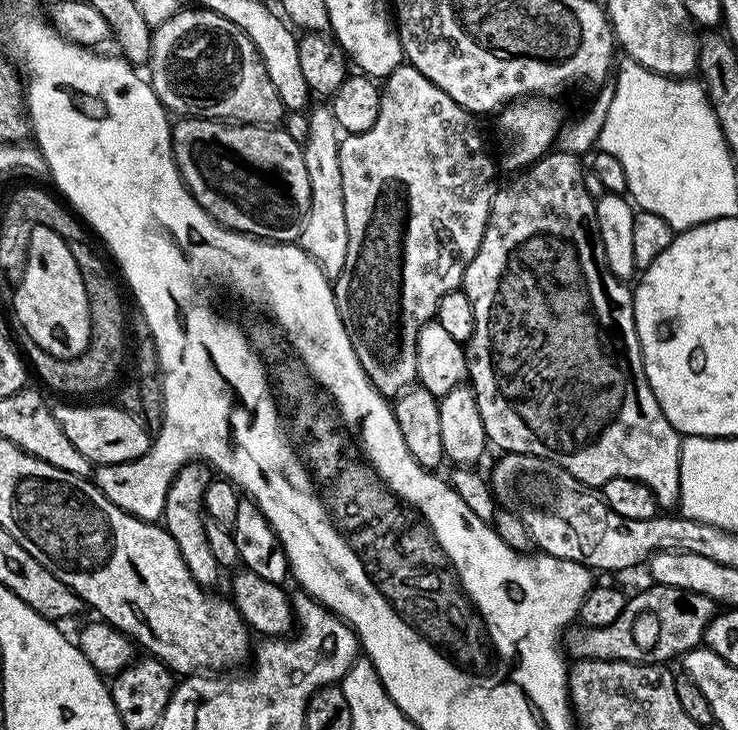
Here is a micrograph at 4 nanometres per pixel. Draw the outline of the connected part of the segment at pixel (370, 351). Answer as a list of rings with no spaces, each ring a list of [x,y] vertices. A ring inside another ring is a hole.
[[[402,62],[383,81],[378,106],[378,122],[365,132],[353,132],[345,135],[340,141],[340,165],[342,166],[342,198],[346,202],[346,226],[349,228],[349,245],[346,249],[346,262],[342,272],[334,280],[336,305],[342,318],[342,326],[346,326],[346,334],[354,346],[354,354],[358,354],[358,362],[375,386],[385,398],[395,398],[417,383],[418,370],[418,334],[424,324],[429,323],[436,315],[436,307],[446,294],[457,291],[464,283],[466,266],[478,254],[478,246],[482,242],[482,234],[486,230],[486,222],[490,214],[492,195],[498,187],[492,181],[498,173],[498,164],[490,153],[484,149],[484,136],[476,125],[477,117],[468,112],[446,90],[438,90],[426,74],[407,62]]]

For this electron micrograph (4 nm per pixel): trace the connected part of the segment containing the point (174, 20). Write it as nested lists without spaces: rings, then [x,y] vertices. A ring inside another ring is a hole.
[[[193,6],[181,7],[172,17],[152,29],[152,45],[146,65],[152,71],[150,83],[156,97],[164,103],[169,113],[184,118],[211,118],[241,124],[262,124],[276,126],[283,121],[286,109],[278,90],[266,75],[264,59],[258,54],[254,42],[234,22],[222,18],[222,14],[208,8]]]

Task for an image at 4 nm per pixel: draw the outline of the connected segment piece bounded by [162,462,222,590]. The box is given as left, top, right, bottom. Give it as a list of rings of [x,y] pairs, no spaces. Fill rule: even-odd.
[[[204,462],[185,464],[172,479],[170,490],[166,494],[166,506],[162,517],[162,526],[178,542],[178,550],[182,554],[182,562],[186,562],[186,570],[201,584],[205,590],[215,589],[219,582],[222,569],[218,558],[210,551],[210,542],[206,542],[206,526],[204,515],[204,495],[209,482],[214,479],[209,465]],[[209,472],[209,473],[208,473]]]

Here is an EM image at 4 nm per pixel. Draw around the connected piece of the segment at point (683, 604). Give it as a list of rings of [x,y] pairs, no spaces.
[[[653,583],[651,587],[637,596],[629,595],[622,614],[618,614],[618,622],[610,622],[610,626],[569,627],[562,641],[567,655],[576,660],[625,660],[635,664],[667,665],[672,662],[668,660],[674,659],[675,656],[676,659],[682,658],[690,650],[701,647],[704,631],[718,612],[716,601],[706,598],[706,594],[694,594],[694,590],[682,590],[678,586]]]

